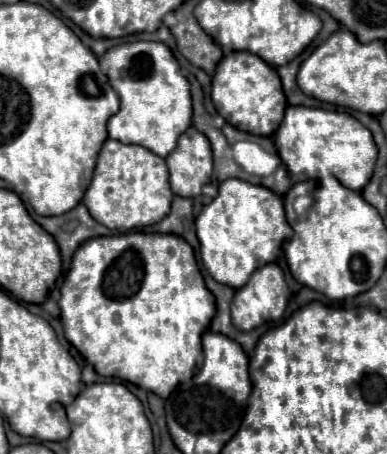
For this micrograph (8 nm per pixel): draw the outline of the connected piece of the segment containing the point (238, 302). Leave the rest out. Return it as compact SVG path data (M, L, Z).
M267 264L267 266L257 268L251 274L251 280L235 292L235 298L231 302L233 326L241 332L247 332L247 330L253 330L253 328L265 324L265 322L279 320L287 308L287 298L289 298L289 288L287 288L283 270L277 264Z

